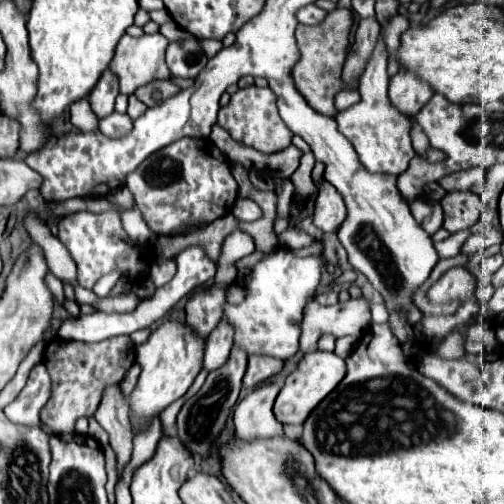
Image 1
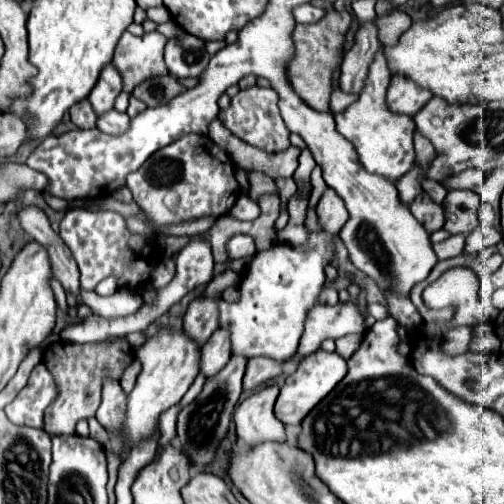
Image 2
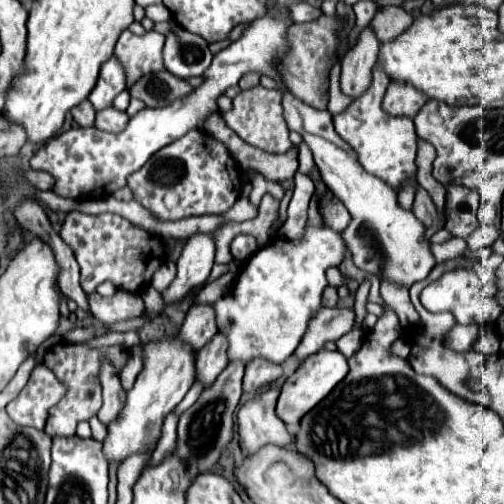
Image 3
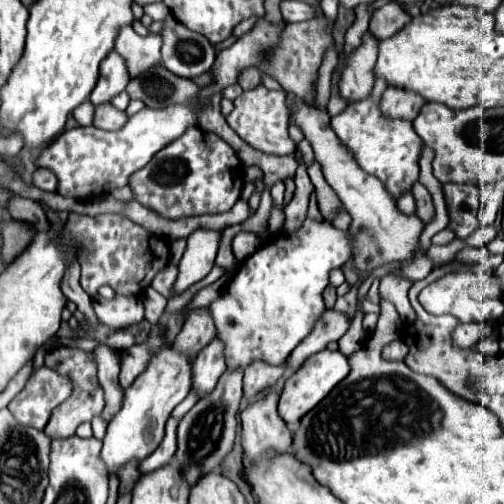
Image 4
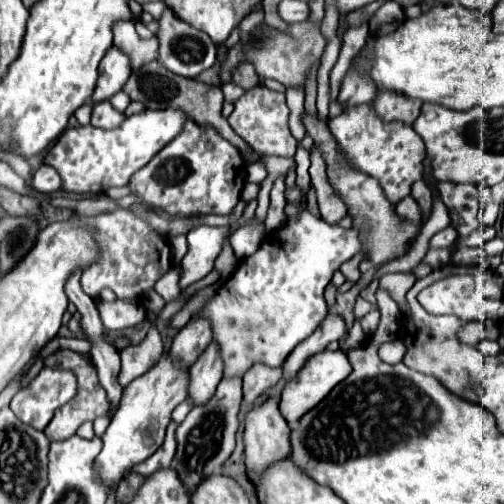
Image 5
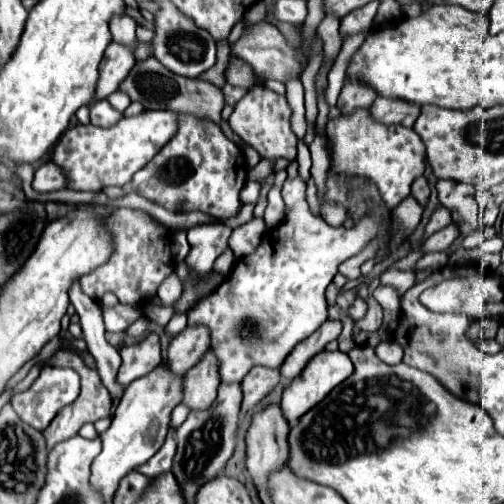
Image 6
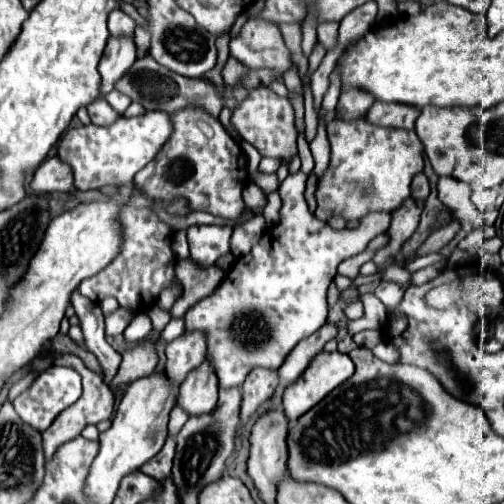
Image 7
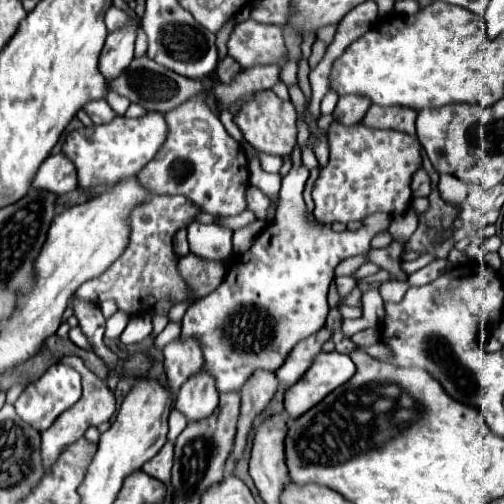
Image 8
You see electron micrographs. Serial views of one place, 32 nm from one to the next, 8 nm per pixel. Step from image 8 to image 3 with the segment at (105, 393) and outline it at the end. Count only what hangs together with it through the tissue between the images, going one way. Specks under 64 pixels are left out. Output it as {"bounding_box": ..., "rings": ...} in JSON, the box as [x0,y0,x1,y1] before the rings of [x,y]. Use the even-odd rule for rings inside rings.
{"bounding_box":[44,342,128,436],"rings":[[[58,342],[44,354],[44,364],[56,374],[56,378],[66,386],[64,398],[48,410],[46,428],[48,436],[72,436],[76,432],[76,424],[82,420],[90,420],[96,416],[102,404],[102,388],[100,388],[100,364],[108,358],[112,364],[118,364],[118,372],[128,362],[128,348],[126,346],[106,346],[106,348],[88,348],[86,344],[68,344]],[[54,364],[54,366],[52,366]]]}

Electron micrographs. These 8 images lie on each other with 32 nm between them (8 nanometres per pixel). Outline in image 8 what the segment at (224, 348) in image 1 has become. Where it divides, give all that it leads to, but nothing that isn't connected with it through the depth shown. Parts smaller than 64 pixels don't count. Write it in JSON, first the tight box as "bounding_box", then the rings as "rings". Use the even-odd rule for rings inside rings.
{"bounding_box":[174,368,218,420],"rings":[[[202,368],[180,386],[174,406],[188,420],[200,420],[204,416],[210,416],[218,406],[216,380]]]}

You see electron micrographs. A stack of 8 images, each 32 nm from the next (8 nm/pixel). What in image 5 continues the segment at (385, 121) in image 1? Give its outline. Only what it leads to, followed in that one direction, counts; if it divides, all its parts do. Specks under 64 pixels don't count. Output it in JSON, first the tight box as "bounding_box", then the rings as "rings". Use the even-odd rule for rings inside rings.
{"bounding_box":[328,100,426,204],"rings":[[[374,100],[368,104],[346,108],[340,116],[330,118],[328,126],[336,136],[340,150],[350,160],[350,164],[374,176],[382,184],[388,200],[392,204],[398,204],[398,200],[410,194],[412,184],[422,178],[422,160],[426,148],[420,136],[412,130],[412,126],[404,122],[384,122],[378,118],[372,106]]]}

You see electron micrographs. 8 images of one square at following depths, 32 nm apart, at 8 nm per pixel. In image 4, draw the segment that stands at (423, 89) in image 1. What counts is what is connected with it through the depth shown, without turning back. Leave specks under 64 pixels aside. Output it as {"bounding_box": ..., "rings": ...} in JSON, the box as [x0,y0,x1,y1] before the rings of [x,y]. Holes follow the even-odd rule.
{"bounding_box":[380,86,424,120],"rings":[[[390,86],[386,88],[382,100],[380,100],[380,110],[388,118],[404,118],[404,120],[414,120],[424,106],[424,98],[416,92],[404,90]]]}

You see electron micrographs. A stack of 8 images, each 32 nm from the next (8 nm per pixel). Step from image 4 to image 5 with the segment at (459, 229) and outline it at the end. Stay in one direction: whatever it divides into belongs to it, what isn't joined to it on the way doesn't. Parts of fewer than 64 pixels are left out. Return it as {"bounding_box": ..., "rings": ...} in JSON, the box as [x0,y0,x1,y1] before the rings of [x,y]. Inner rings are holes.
{"bounding_box":[438,184,480,240],"rings":[[[438,184],[442,202],[450,212],[450,226],[458,232],[460,240],[478,230],[480,224],[480,204],[478,204],[478,186],[476,184]]]}

